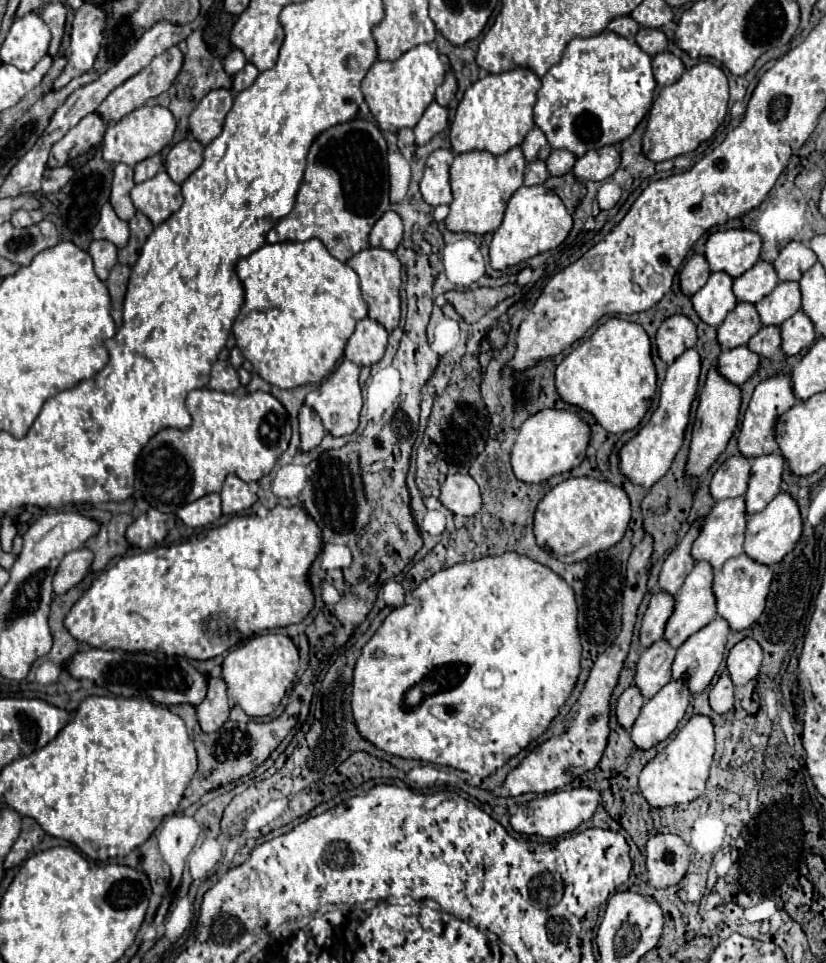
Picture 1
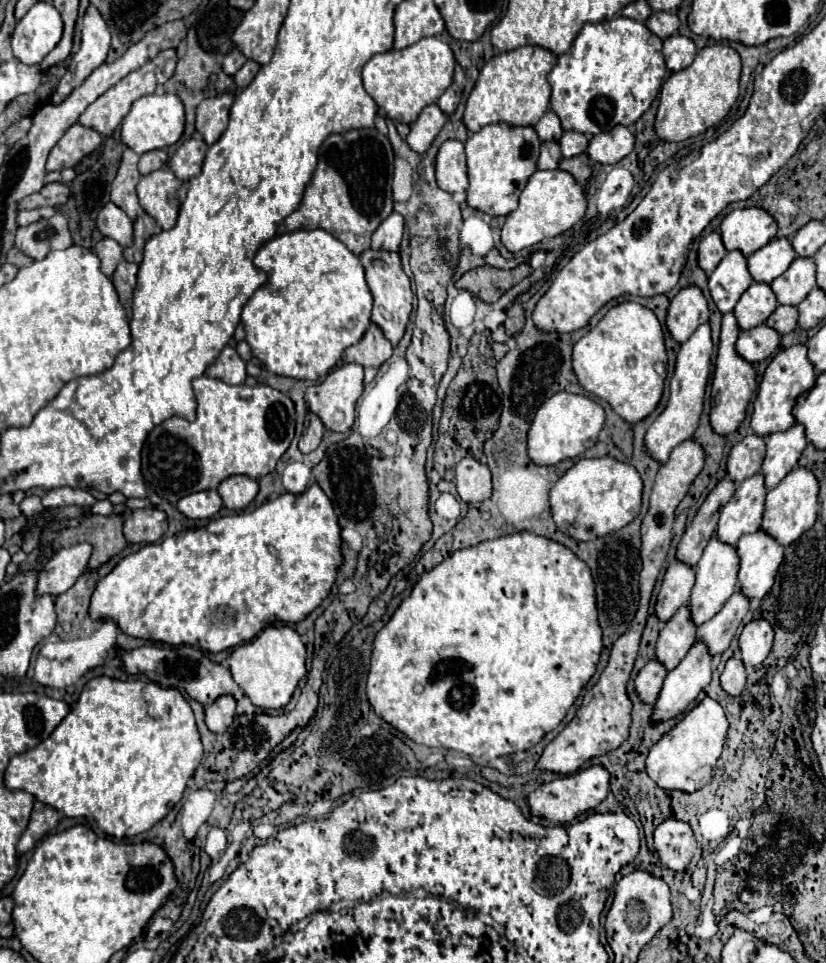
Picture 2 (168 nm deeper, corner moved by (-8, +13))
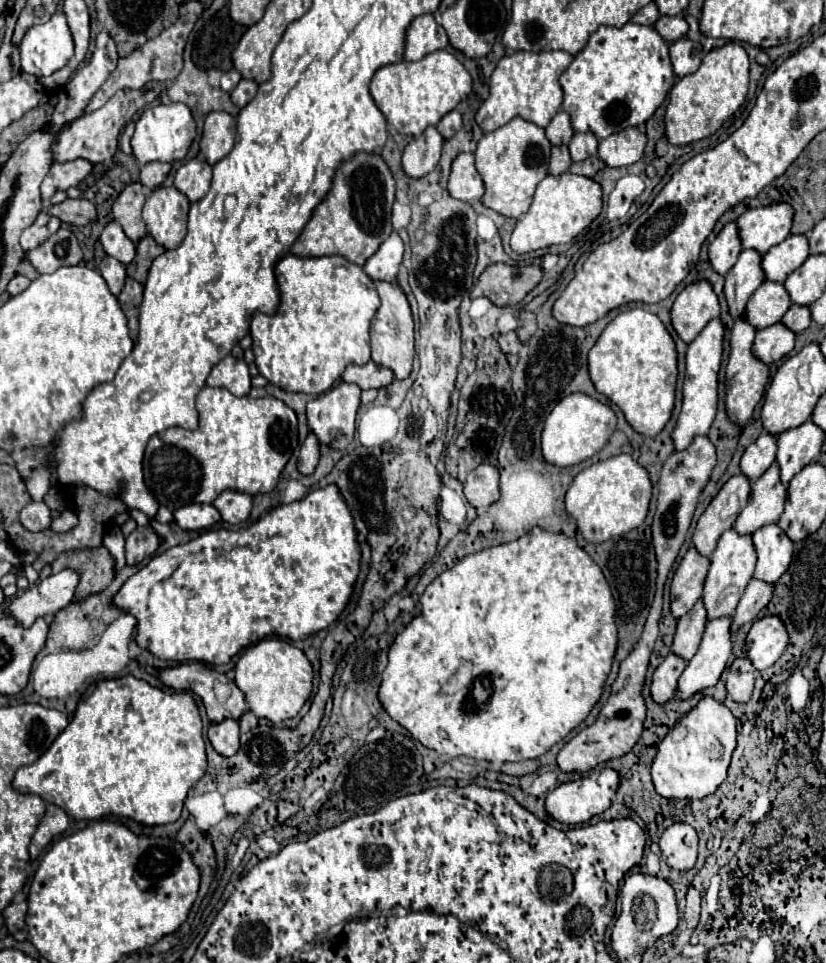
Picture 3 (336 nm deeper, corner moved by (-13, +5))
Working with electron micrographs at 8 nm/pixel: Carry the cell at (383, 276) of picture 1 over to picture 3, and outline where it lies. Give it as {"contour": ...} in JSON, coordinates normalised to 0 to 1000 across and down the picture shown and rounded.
{"contour":[[[456,292],[456,304],[461,308],[461,319],[456,321],[449,337],[449,375],[476,385],[478,394],[493,394],[500,377],[500,331],[493,308],[481,294]]]}

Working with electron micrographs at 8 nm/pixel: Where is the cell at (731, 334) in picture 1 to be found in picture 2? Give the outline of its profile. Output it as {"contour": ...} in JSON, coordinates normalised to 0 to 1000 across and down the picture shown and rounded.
{"contour":[[[910,294],[889,319],[893,340],[898,344],[903,344],[915,337],[923,337],[935,327],[939,317],[942,315],[939,315],[939,308],[937,308],[932,296]]]}

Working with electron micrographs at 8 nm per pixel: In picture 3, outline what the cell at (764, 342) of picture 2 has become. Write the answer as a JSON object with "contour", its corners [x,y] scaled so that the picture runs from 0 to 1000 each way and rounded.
{"contour":[[[938,335],[933,340],[919,342],[912,358],[912,367],[924,377],[946,375],[950,369],[960,364],[960,344],[953,342],[948,335]]]}

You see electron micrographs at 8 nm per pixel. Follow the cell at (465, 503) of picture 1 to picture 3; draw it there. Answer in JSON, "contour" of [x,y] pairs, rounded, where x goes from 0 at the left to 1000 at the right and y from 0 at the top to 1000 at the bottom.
{"contour":[[[592,481],[573,487],[563,497],[563,518],[573,526],[590,526],[605,518],[604,486]]]}

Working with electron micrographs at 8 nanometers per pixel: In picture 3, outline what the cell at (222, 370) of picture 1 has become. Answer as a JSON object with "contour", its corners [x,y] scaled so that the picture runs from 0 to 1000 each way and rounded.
{"contour":[[[275,369],[268,373],[251,391],[253,402],[270,402],[280,406],[285,412],[297,412],[304,406],[304,389],[301,381],[294,373],[285,373],[282,369]]]}

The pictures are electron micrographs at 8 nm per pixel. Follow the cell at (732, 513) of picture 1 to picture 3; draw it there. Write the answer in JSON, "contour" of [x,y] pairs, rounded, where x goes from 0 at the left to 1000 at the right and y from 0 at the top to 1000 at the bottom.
{"contour":[[[936,481],[916,499],[912,499],[907,522],[892,537],[887,549],[892,549],[897,556],[904,556],[914,553],[929,543],[941,543],[948,533],[950,518],[953,506],[943,495],[943,483]]]}

